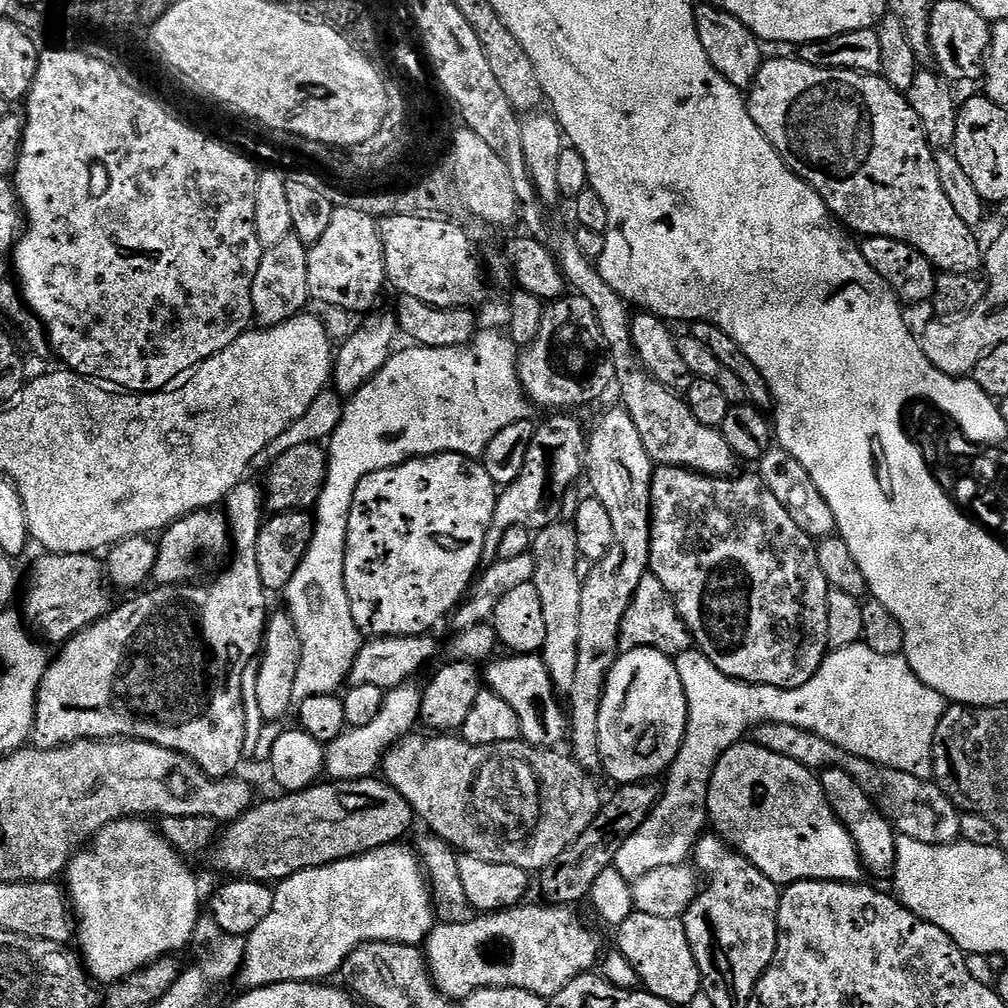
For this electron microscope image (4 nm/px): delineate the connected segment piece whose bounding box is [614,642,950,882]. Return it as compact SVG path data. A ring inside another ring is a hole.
M857 642L855 644L846 645L844 648L838 648L829 651L824 657L824 661L820 664L819 670L814 674L814 678L810 678L810 682L806 682L802 686L797 688L775 688L774 686L766 686L765 684L746 684L743 680L731 680L726 674L722 674L718 669L715 668L708 661L708 659L703 656L699 650L684 650L675 657L674 663L676 665L676 673L682 686L684 687L684 697L687 700L687 706L690 710L696 710L696 708L703 708L704 712L700 713L699 716L696 714L689 715L688 722L683 730L682 746L679 747L678 754L672 760L672 765L667 769L666 777L666 790L661 793L659 802L657 806L649 813L644 824L637 829L633 836L629 836L625 840L624 845L622 845L616 851L616 859L614 861L614 868L621 877L626 878L625 881L631 882L639 878L642 874L650 874L650 870L658 870L662 866L674 866L675 864L687 861L688 847L693 844L694 841L701 835L700 828L702 824L706 822L705 813L696 806L701 805L706 785L711 779L711 774L713 769L716 768L717 762L720 760L720 756L728 748L732 748L733 745L739 743L743 736L744 731L755 730L760 724L781 724L782 726L798 726L802 730L807 732L813 732L818 734L826 742L830 742L834 746L840 748L841 753L847 754L848 752L852 756L857 756L860 760L869 760L872 764L884 764L885 769L895 770L900 773L910 773L920 779L927 779L929 777L929 764L931 759L931 749L932 749L932 739L936 733L936 727L938 722L943 718L944 712L948 707L950 707L949 701L944 699L942 694L938 694L934 689L927 688L924 683L916 677L910 670L907 660L904 659L903 655L897 654L894 656L887 656L886 654L874 654L874 650L870 650L870 646L866 646L862 642Z

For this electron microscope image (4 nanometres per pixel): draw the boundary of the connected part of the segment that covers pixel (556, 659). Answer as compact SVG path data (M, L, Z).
M557 522L539 529L532 537L530 549L534 562L534 572L531 583L538 590L538 598L542 598L542 618L546 622L546 638L542 649L542 659L552 677L552 683L558 680L574 680L574 670L578 663L578 642L580 622L580 586L575 573L575 562L578 557L576 551L576 533L567 523Z

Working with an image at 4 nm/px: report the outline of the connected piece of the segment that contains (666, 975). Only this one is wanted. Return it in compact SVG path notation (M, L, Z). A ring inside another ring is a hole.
M633 911L621 924L616 936L615 947L630 962L636 971L636 979L643 991L662 998L669 1006L691 1005L696 994L701 991L700 980L696 977L696 960L688 945L688 936L679 919L654 918L654 914Z

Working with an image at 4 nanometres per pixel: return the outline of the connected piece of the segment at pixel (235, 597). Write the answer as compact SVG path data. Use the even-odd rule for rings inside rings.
M250 480L241 481L225 497L222 508L234 550L228 569L226 566L211 582L184 587L156 586L153 592L141 591L132 605L120 604L117 608L115 605L97 624L64 641L57 651L61 652L45 669L36 692L30 731L35 747L60 748L75 740L144 740L187 757L205 776L228 778L235 773L232 771L245 755L246 724L240 702L244 659L248 652L253 658L261 655L270 615L270 596L262 586L257 562L257 538L264 521L261 487L259 490Z

